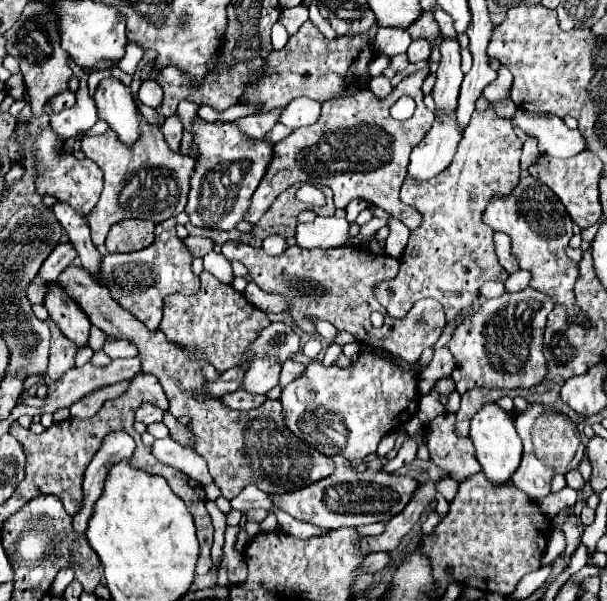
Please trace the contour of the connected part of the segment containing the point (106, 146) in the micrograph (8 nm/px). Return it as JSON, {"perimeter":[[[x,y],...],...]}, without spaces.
{"perimeter":[[[138,113],[138,119],[142,119],[142,135],[138,137],[138,143],[130,143],[130,147],[126,147],[126,143],[122,143],[110,129],[102,135],[82,139],[82,151],[86,157],[104,171],[104,191],[98,205],[86,217],[92,229],[94,245],[102,245],[108,229],[122,219],[136,217],[160,223],[176,217],[186,207],[190,175],[194,173],[196,159],[174,153],[168,147],[160,127],[152,127],[142,113]]]}

